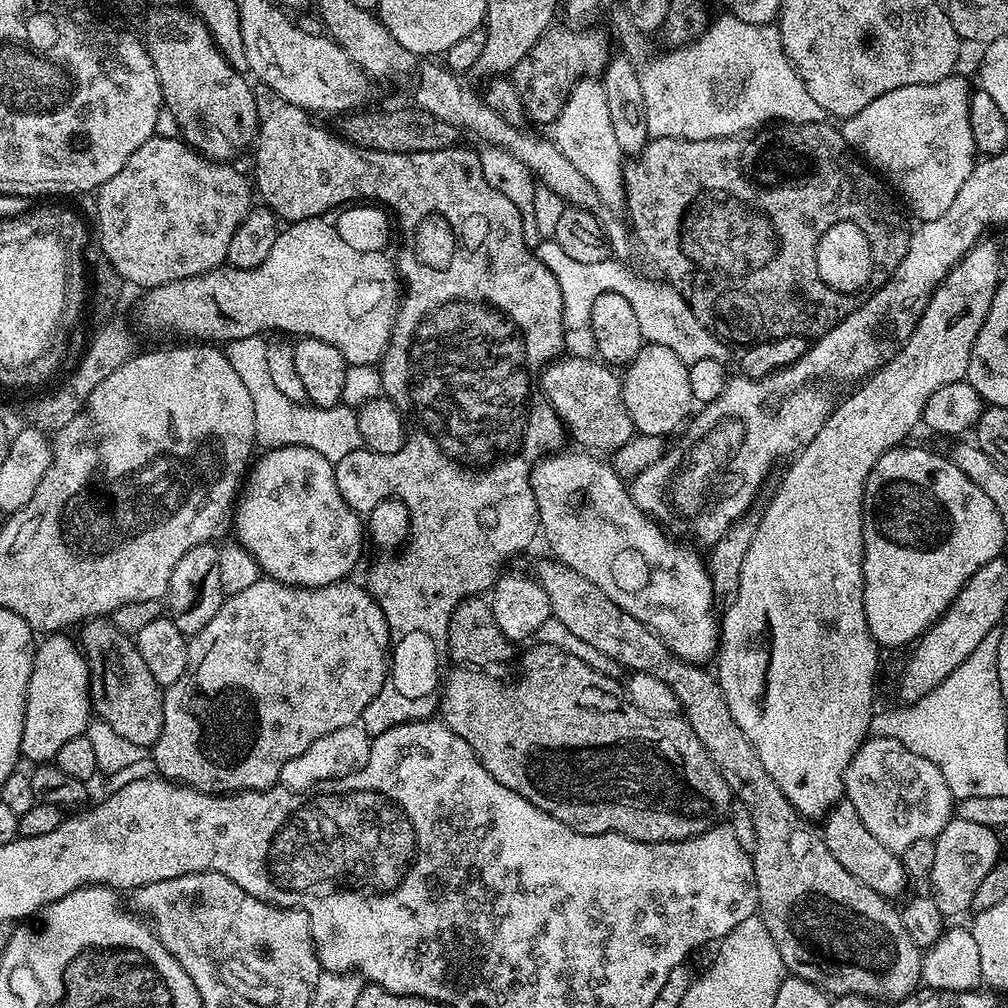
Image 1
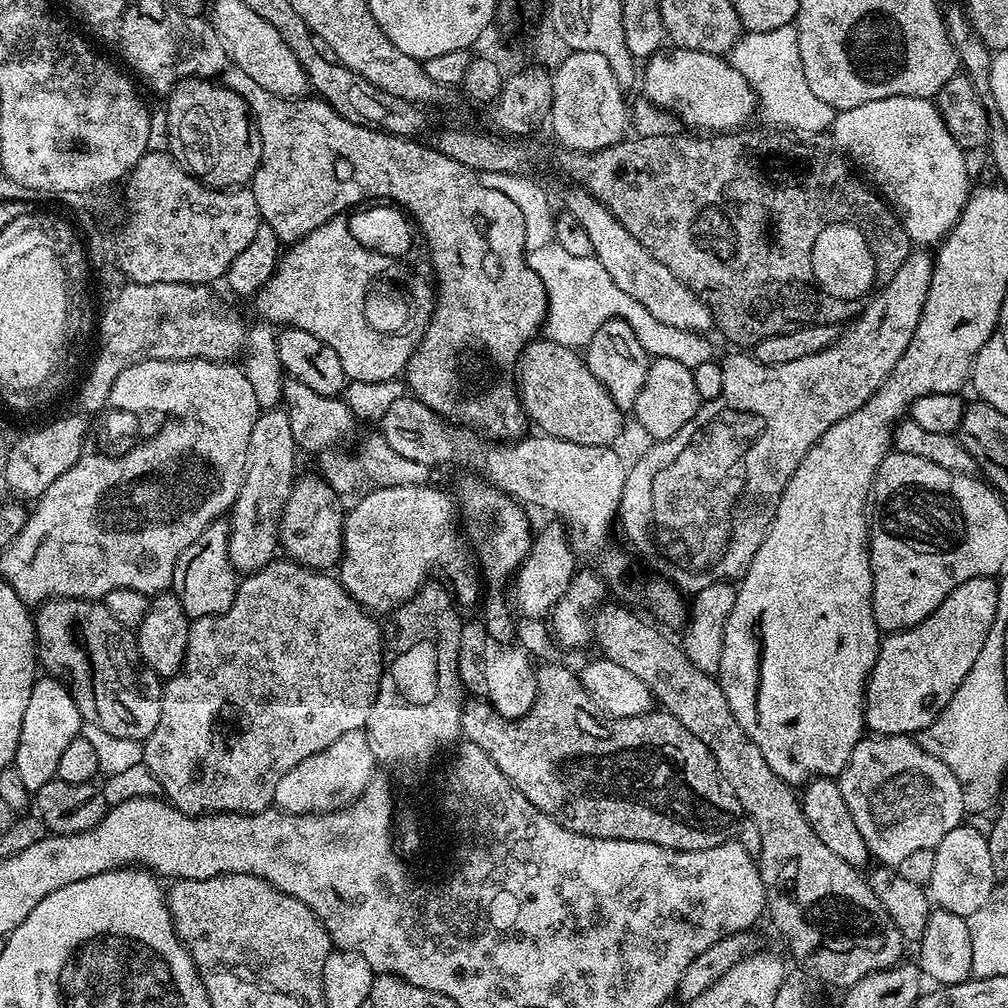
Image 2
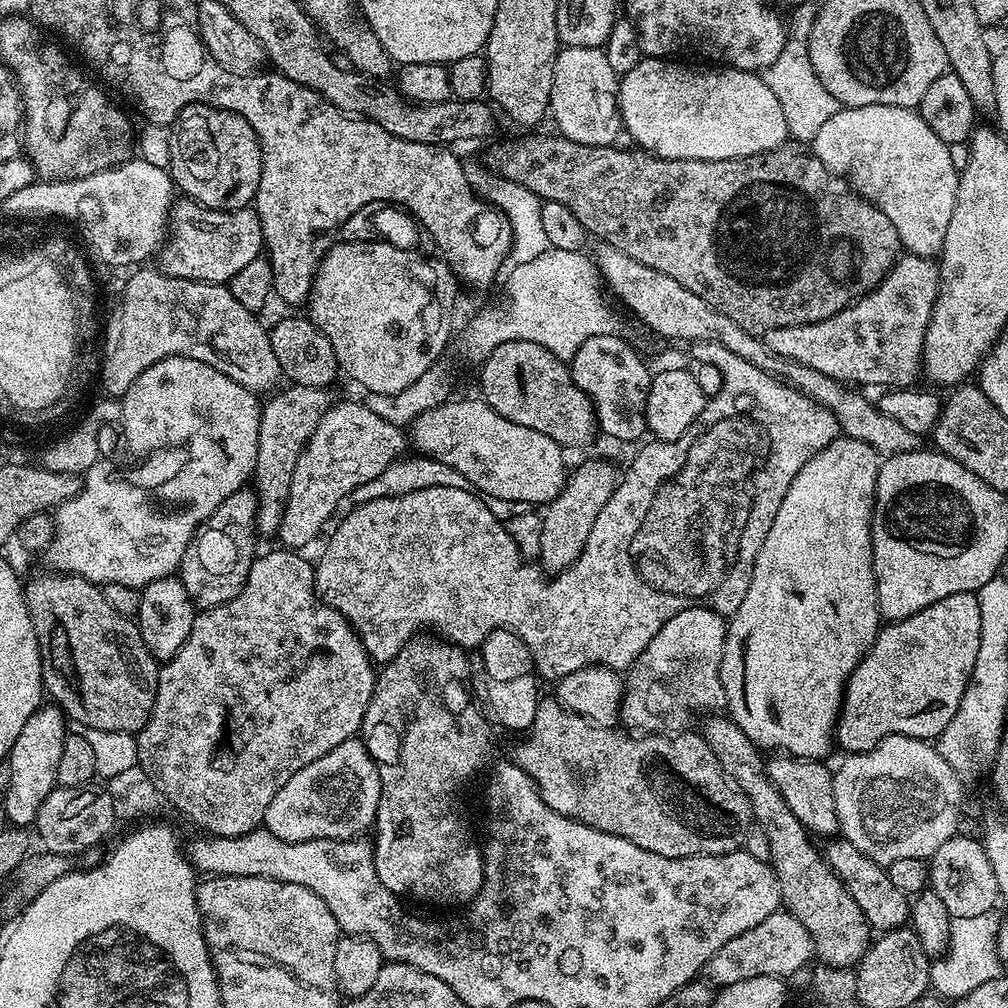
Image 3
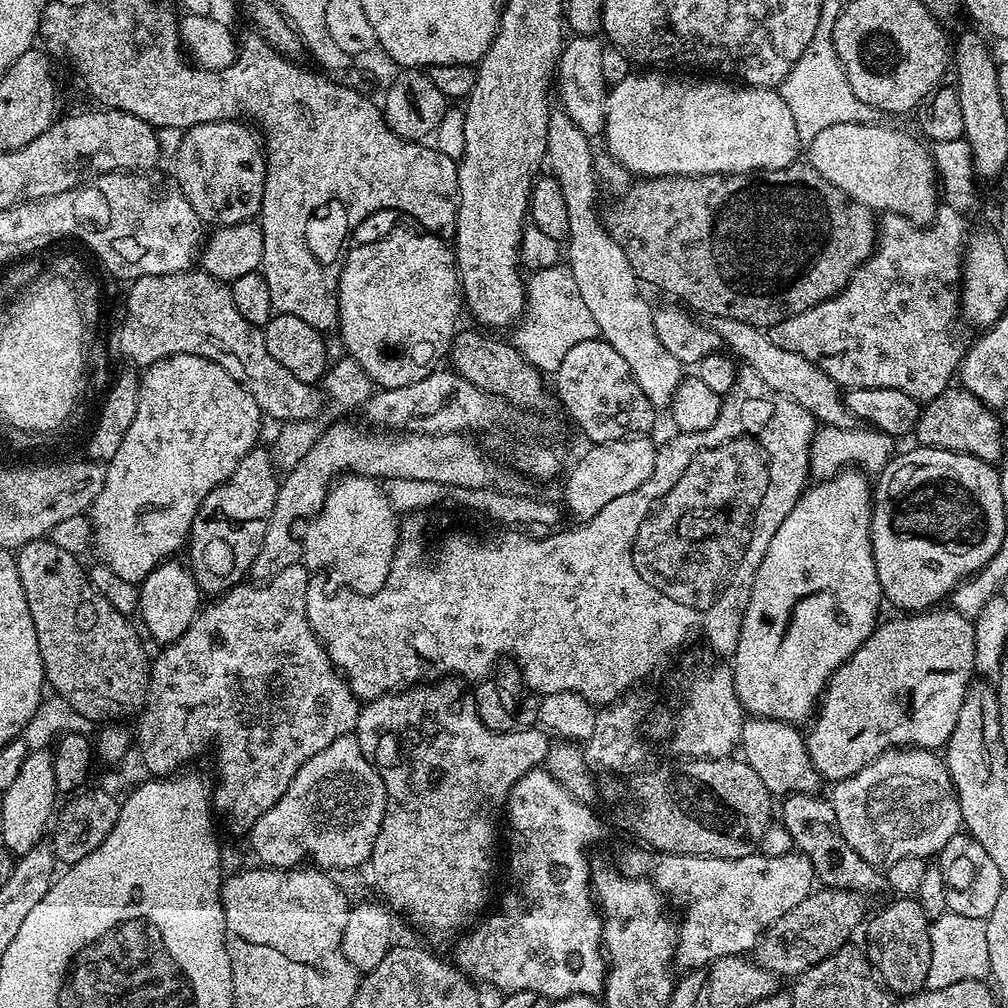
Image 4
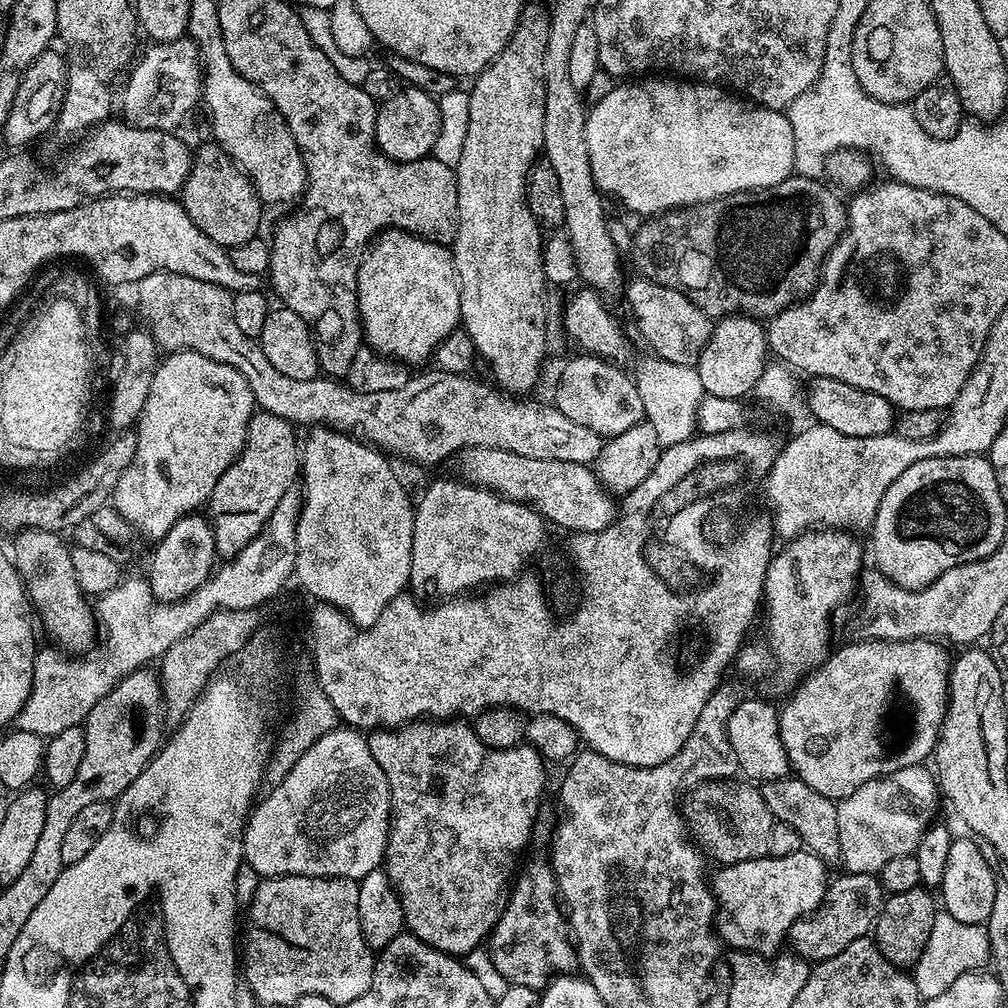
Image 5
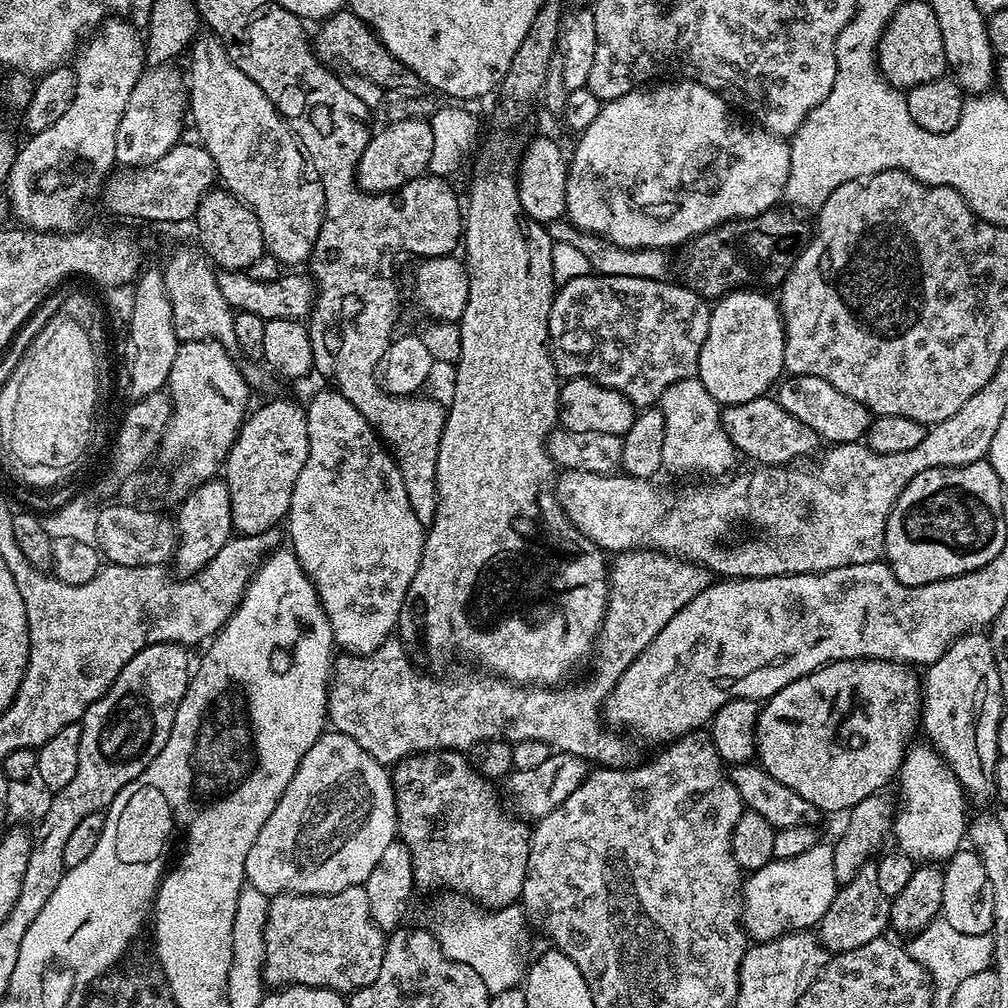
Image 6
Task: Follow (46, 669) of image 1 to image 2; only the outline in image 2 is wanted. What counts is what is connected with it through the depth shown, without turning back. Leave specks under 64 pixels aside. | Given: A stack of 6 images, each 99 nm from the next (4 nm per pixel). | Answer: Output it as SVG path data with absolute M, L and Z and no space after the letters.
M44 674L37 679L26 714L22 714L22 734L18 734L18 750L14 766L29 794L35 794L46 782L56 779L58 758L66 751L66 746L81 735L80 711L74 702L71 691L63 679Z

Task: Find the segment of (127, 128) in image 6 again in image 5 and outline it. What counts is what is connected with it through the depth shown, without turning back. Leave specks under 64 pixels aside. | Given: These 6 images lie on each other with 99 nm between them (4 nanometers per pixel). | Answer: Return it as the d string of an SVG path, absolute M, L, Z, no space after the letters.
M181 38L164 43L153 43L144 52L144 57L137 59L131 65L124 84L123 119L136 128L156 128L159 132L172 132L189 119L202 96L202 69L200 66L200 51L191 38Z

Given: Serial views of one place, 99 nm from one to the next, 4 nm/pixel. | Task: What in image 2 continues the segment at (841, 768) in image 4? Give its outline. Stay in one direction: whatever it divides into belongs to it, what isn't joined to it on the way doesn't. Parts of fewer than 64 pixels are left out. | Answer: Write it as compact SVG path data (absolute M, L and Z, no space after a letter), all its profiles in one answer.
M991 576L970 578L970 582L962 582L962 586L950 590L948 597L938 606L938 610L934 610L932 616L928 616L922 622L918 622L918 626L910 626L901 632L893 632L885 635L881 639L878 658L874 662L872 673L868 676L868 686L864 689L864 722L867 731L875 734L877 737L907 736L909 734L918 734L923 728L931 726L934 718L938 718L938 714L948 705L950 698L954 698L954 690L958 690L958 686L962 686L962 678L966 678L966 674L970 674L970 670L978 658L978 653L980 653L983 644L986 642L986 634L990 634L990 626L994 626L994 614L997 608L998 586L996 585L996 580Z

